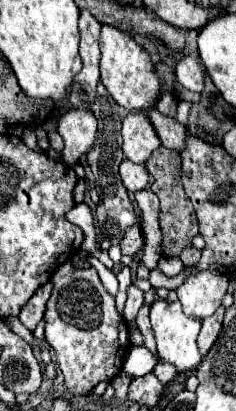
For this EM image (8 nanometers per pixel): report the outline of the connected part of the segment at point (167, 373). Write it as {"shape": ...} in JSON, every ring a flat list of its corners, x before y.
{"shape":[[158,362,153,372,163,385,167,385,177,375,177,371,174,368,169,363]]}

